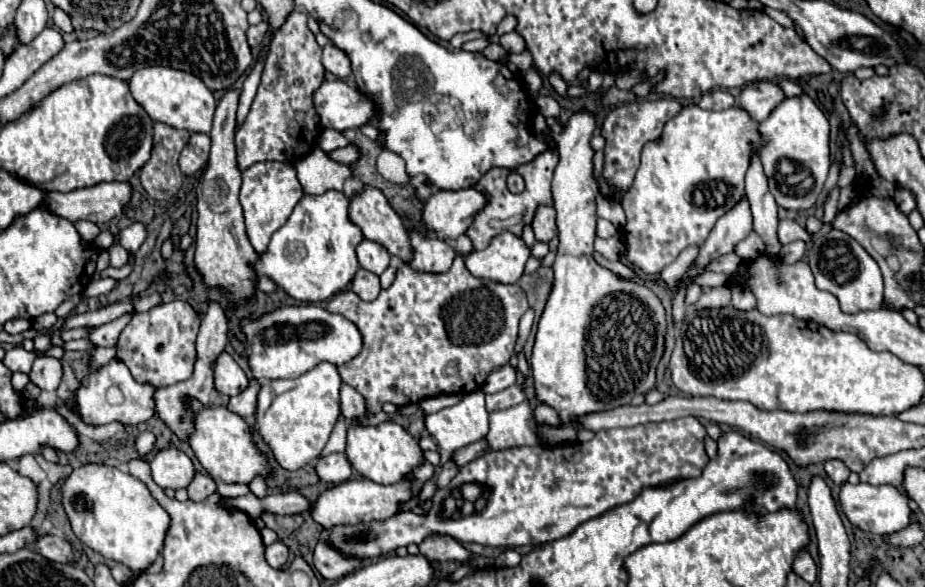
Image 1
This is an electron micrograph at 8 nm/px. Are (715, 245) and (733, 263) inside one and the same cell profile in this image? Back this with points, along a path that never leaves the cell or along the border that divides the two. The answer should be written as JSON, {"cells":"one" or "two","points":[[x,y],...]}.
{"cells":"two","points":[[703,265],[709,264],[711,261],[713,261],[713,259],[721,257],[721,255],[726,255],[727,253],[734,252]]}

